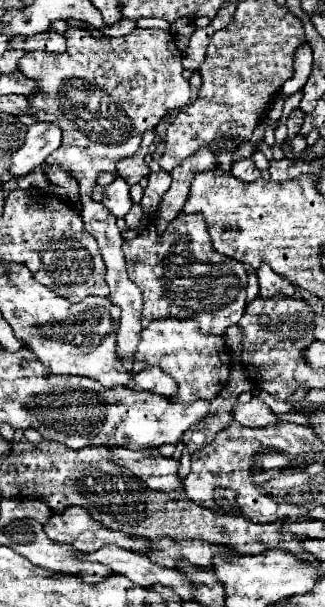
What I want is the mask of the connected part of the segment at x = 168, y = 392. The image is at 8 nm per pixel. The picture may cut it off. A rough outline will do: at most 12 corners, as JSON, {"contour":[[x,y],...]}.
{"contour":[[158,366],[134,376],[134,390],[170,398],[176,382]]}

